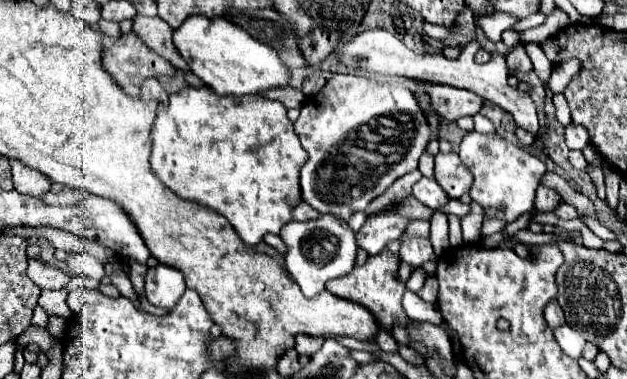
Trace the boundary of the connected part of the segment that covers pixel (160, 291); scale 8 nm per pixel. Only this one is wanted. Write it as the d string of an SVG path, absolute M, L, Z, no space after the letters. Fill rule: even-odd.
M157 264L147 270L145 276L145 296L153 306L173 310L185 292L183 274L171 266Z

